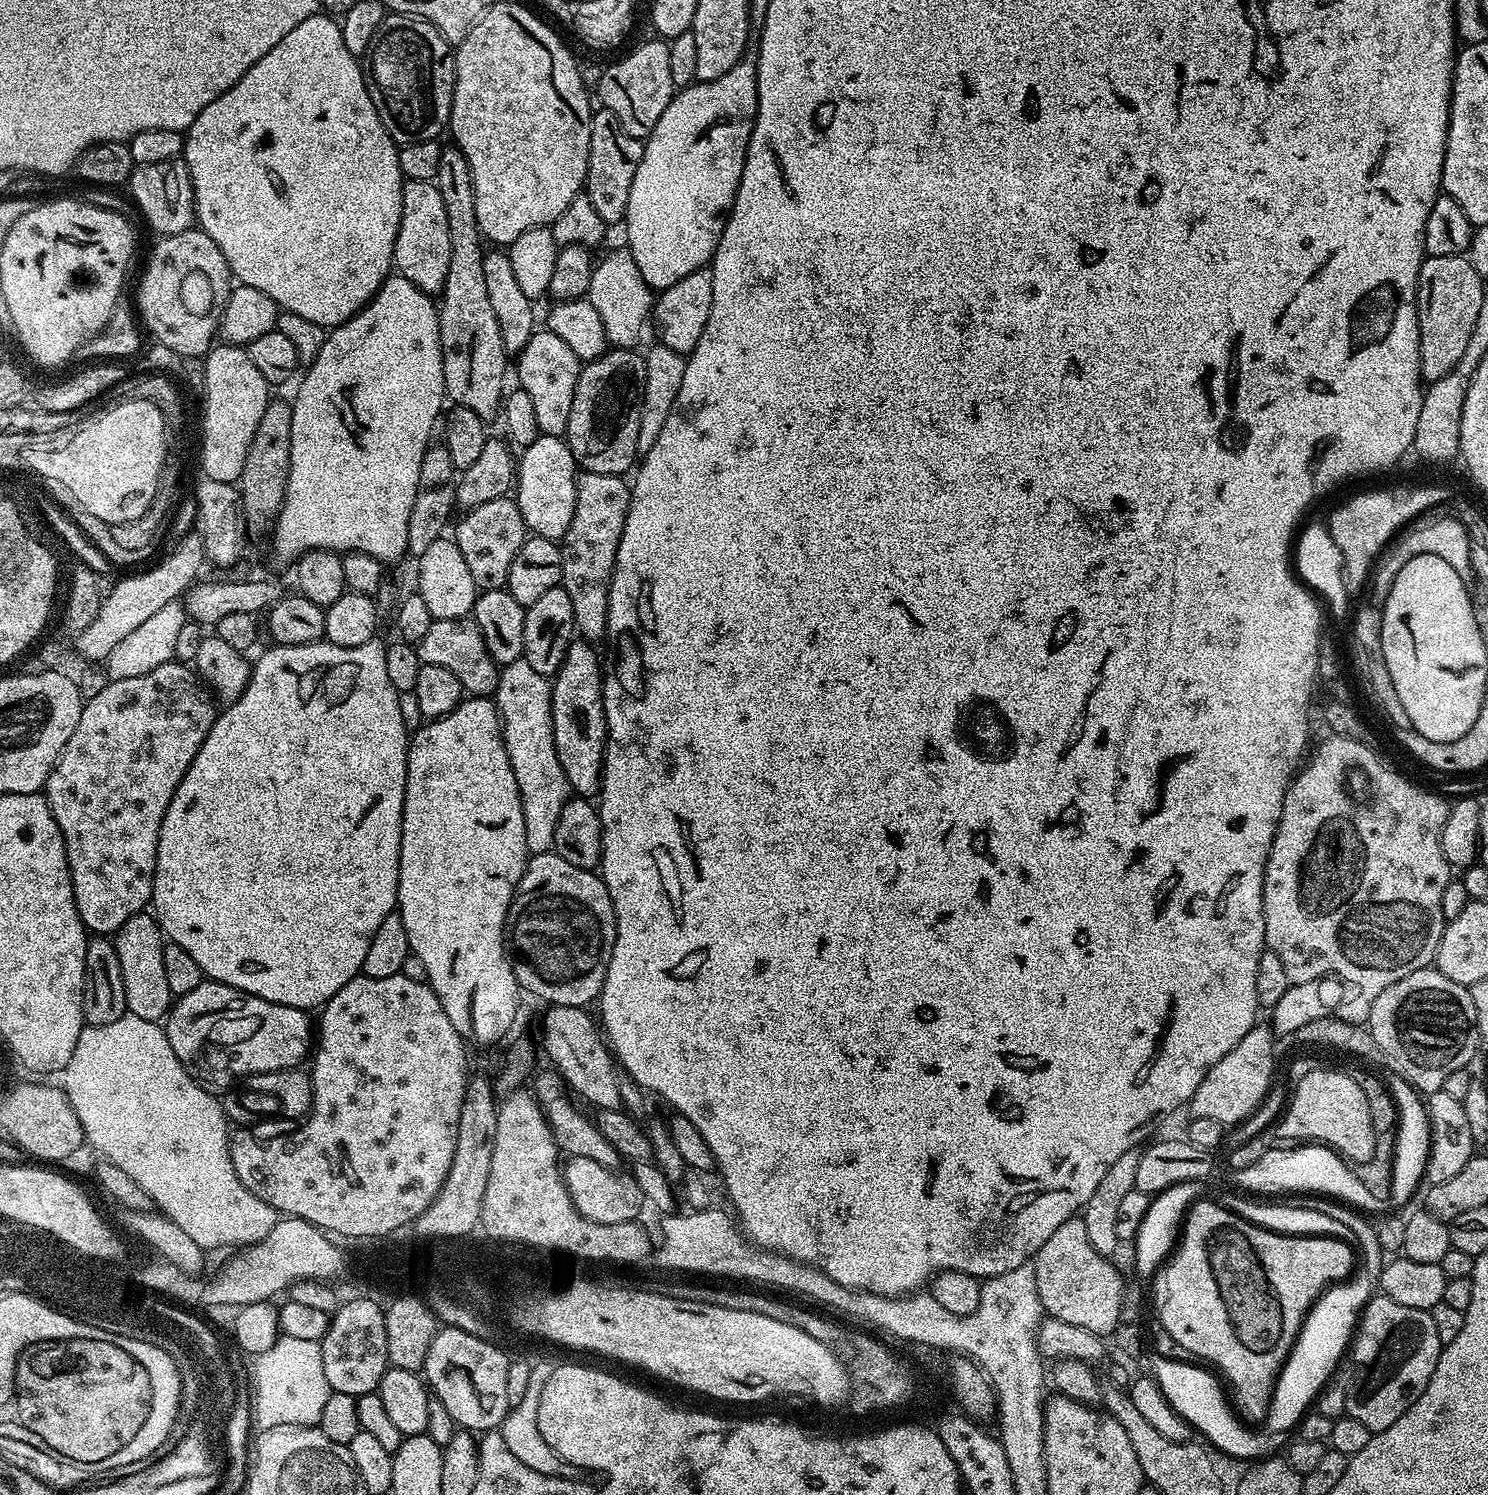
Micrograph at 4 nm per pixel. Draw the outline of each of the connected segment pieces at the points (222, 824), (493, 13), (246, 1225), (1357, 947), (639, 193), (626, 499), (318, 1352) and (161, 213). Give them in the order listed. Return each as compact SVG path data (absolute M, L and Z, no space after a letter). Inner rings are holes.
M379 639L366 642L362 646L334 646L327 642L318 644L307 644L306 646L286 646L276 644L269 652L261 654L251 665L252 673L248 679L246 690L241 696L231 701L228 708L217 715L214 726L206 734L194 762L190 762L190 770L182 778L178 790L174 790L174 798L170 798L170 806L162 818L162 826L158 834L158 850L156 851L156 873L152 879L152 898L150 901L151 911L154 913L157 924L160 925L161 932L171 943L182 946L194 962L204 972L209 980L217 980L219 984L225 984L231 988L237 988L243 992L248 992L251 996L266 998L266 1002L274 1002L282 1006L294 1006L305 1010L319 1009L346 982L350 982L355 976L361 975L364 963L366 962L366 950L370 950L370 938L374 938L374 930L382 926L382 918L386 918L391 912L397 911L398 905L396 895L398 894L398 878L400 877L400 843L402 842L402 814L404 813L404 787L408 777L408 741L410 739L410 729L402 722L402 706L400 705L400 693L396 687L390 683L390 674L386 670L386 647Z
M500 2L493 3L492 7L481 16L480 21L474 25L473 28L466 34L466 38L460 41L458 47L454 52L456 58L456 85L452 91L454 97L454 103L452 106L452 118L450 121L450 133L454 139L455 147L462 150L462 154L466 154L466 162L470 162L470 174L472 175L472 181L474 182L474 214L478 218L478 226L480 227L481 237L485 241L491 242L496 246L507 246L512 244L522 234L526 234L526 230L531 228L543 228L545 226L551 226L556 221L558 214L562 214L562 210L566 210L566 206L570 206L570 202L574 202L574 198L581 195L582 189L585 187L588 179L588 155L590 154L590 122L592 121L592 114L594 111L594 105L588 101L588 92L584 89L584 80L580 77L580 68L576 65L576 60L572 57L572 52L566 45L560 41L560 36L547 24L544 20L539 20L534 13L528 8L523 8L520 4L500 4Z
M126 1014L118 1018L118 1022L106 1022L106 1026L86 1026L80 1031L78 1042L74 1046L74 1054L70 1054L70 1062L64 1067L62 1073L62 1087L64 1093L68 1096L70 1106L74 1106L74 1114L78 1114L78 1122L84 1128L84 1139L90 1145L93 1144L101 1152L103 1159L119 1169L124 1170L142 1188L149 1196L151 1203L169 1219L177 1223L182 1230L194 1238L194 1242L203 1250L210 1248L228 1248L233 1247L232 1239L235 1236L252 1236L248 1238L259 1238L270 1234L274 1230L278 1219L278 1213L275 1212L262 1198L258 1198L238 1178L238 1174L232 1165L228 1141L230 1139L230 1127L228 1120L224 1117L224 1108L215 1099L213 1093L201 1086L192 1075L178 1062L178 1054L174 1054L174 1046L170 1046L167 1031L157 1021L138 1018L131 1014Z
M1329 735L1327 739L1317 746L1313 756L1311 753L1307 757L1306 763L1292 777L1288 793L1284 796L1282 814L1264 871L1264 942L1267 951L1278 954L1282 966L1286 969L1286 978L1290 978L1292 984L1314 982L1314 978L1323 976L1337 976L1339 980L1343 980L1344 997L1334 1015L1351 1024L1364 1024L1374 1006L1374 998L1378 998L1378 994L1382 994L1386 986L1394 986L1394 982L1406 978L1406 974L1414 974L1414 970L1422 970L1435 961L1438 942L1442 938L1446 923L1442 914L1442 890L1446 890L1448 881L1454 876L1453 869L1442 854L1442 826L1446 826L1446 814L1450 804L1438 793L1419 788L1414 781L1407 780L1402 773L1395 772L1388 764L1383 764L1379 754L1371 748L1371 743L1345 736ZM1355 768L1364 775L1364 780L1368 783L1368 792L1372 795L1368 804L1359 804L1348 793L1348 772L1354 771Z
M745 54L733 69L722 74L722 78L693 82L679 89L670 106L662 110L658 126L654 126L646 138L642 162L638 162L638 174L634 174L634 182L630 186L626 217L626 247L632 252L642 278L651 289L663 290L674 286L674 282L686 278L686 274L694 274L705 267L716 253L726 214L732 211L740 185L757 110L756 58L752 54Z
M577 471L574 518L570 518L570 530L566 530L560 544L560 583L570 594L576 632L589 642L603 641L608 634L608 587L631 497L630 484L624 476Z
M281 1335L270 1351L255 1357L253 1364L256 1365L252 1368L250 1383L254 1393L254 1420L261 1429L272 1428L275 1424L319 1425L322 1406L326 1406L330 1389L323 1370L323 1350L317 1341L305 1342L303 1338Z
M177 158L133 167L126 188L127 191L132 191L131 203L135 207L136 204L140 207L145 222L161 237L178 234L193 227L196 219L196 199L190 170L185 166L183 159Z

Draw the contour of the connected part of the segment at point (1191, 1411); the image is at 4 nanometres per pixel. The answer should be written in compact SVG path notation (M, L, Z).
M1156 1356L1153 1361L1152 1368L1150 1368L1151 1375L1155 1376L1160 1383L1160 1389L1166 1394L1166 1398L1172 1403L1174 1410L1178 1410L1178 1414L1182 1414L1182 1418L1187 1420L1199 1435L1201 1432L1205 1436L1203 1439L1217 1453L1219 1453L1218 1451L1225 1452L1226 1455L1233 1456L1237 1461L1244 1462L1245 1425L1239 1415L1230 1407L1221 1381L1211 1371L1205 1370L1203 1367L1196 1368L1195 1363L1182 1364L1178 1360L1168 1360L1165 1356Z

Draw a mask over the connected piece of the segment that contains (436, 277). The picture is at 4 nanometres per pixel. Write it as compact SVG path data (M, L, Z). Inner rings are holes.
M404 181L402 218L392 262L395 271L414 282L418 290L429 294L443 292L446 273L450 271L450 225L446 223L446 206L435 182Z

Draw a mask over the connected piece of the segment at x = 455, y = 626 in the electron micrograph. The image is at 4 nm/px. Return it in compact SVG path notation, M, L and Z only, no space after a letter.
M461 618L459 620L433 620L430 630L426 630L426 638L415 645L421 664L446 666L454 678L460 680L465 693L469 697L491 697L500 681L501 669L492 661L486 650L486 642L482 638L482 630L478 630L475 620Z

